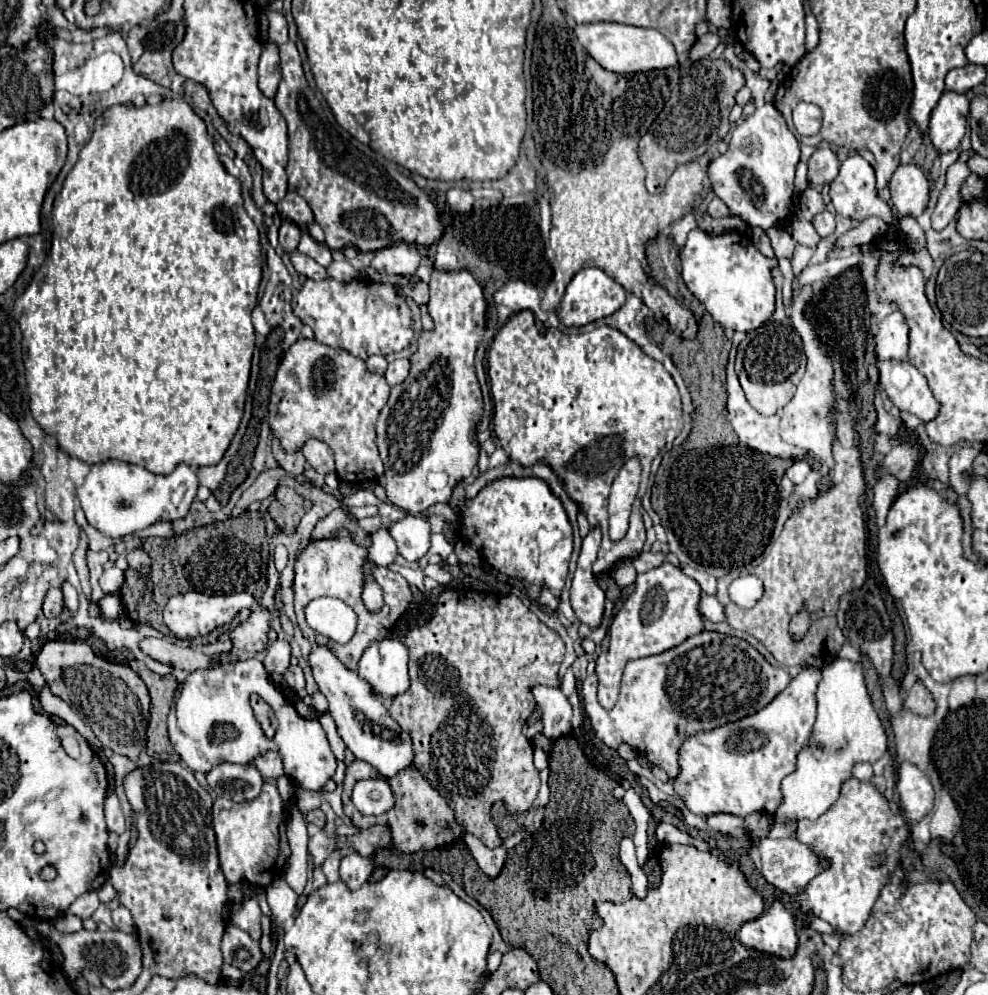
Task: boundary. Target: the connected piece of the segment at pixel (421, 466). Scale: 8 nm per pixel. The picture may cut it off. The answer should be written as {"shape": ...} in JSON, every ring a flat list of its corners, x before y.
{"shape":[[432,268,428,314,434,320,434,330,420,334,418,352,410,358,410,376,392,388,390,400,386,408,382,408,376,424,378,448,386,468,386,496,392,504,400,506,408,514,422,514,436,502,446,504,452,488,472,474,480,454,476,426,482,416,482,392,474,372,474,354,486,330,486,300,480,284,470,272,446,272]]}

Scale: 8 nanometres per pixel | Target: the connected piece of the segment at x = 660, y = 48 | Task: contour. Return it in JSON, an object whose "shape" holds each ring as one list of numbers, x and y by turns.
{"shape":[[594,22,594,24,578,24,574,32,578,32,578,40,582,48,602,68,608,68,608,72,630,74,630,72,662,70,662,68,670,68,678,64,674,46,658,30,624,26,624,24,614,24,614,22]]}

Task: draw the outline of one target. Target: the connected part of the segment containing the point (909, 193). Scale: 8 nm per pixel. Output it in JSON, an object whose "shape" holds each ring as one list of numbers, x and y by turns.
{"shape":[[900,164,890,180,892,204,902,216,920,216,928,204,930,182,916,164]]}

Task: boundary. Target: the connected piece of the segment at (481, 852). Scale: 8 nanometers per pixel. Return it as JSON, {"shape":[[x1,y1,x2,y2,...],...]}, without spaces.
{"shape":[[466,834,464,836,464,842,470,850,470,854,476,858,480,870,490,876,490,878,496,878,500,868,504,866,504,860,506,860,506,848,500,846,500,848,488,848,484,846,476,836,472,834]]}

